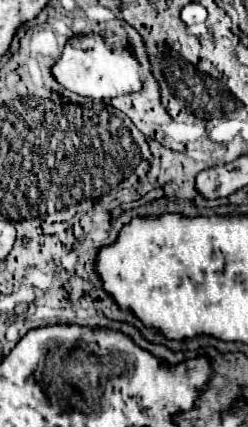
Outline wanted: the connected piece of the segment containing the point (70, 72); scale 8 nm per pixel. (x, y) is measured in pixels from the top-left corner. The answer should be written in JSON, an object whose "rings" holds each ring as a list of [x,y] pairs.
{"rings":[[[86,34],[70,38],[60,54],[60,58],[52,66],[52,76],[70,92],[88,96],[88,98],[116,98],[126,96],[130,92],[142,90],[142,68],[134,54],[134,46],[126,44],[122,50],[114,50],[104,42],[98,34]]]}

